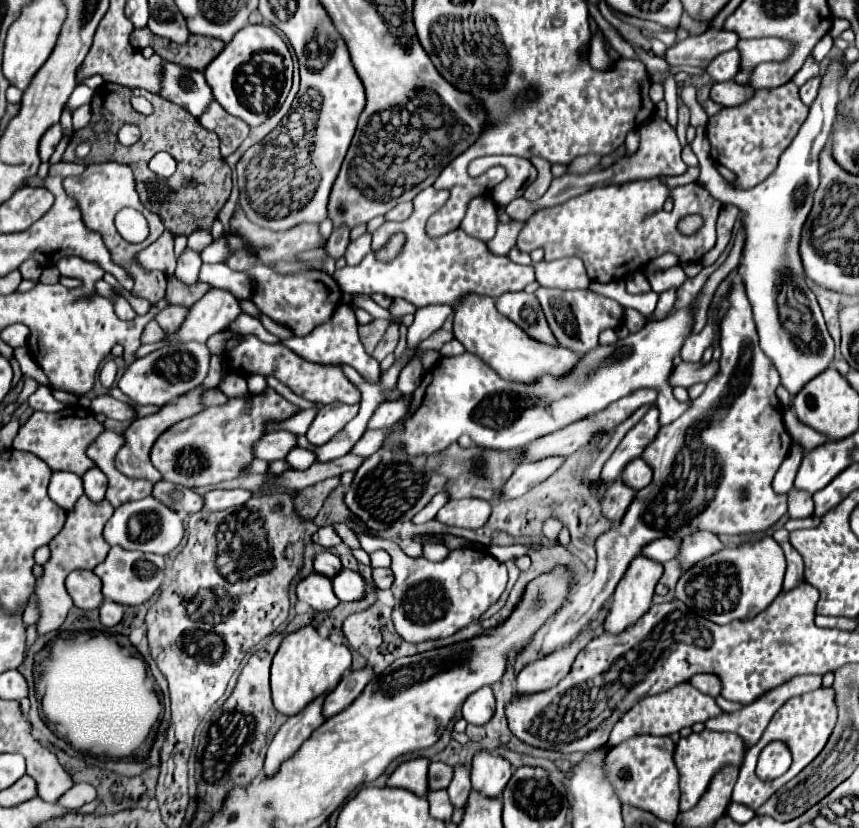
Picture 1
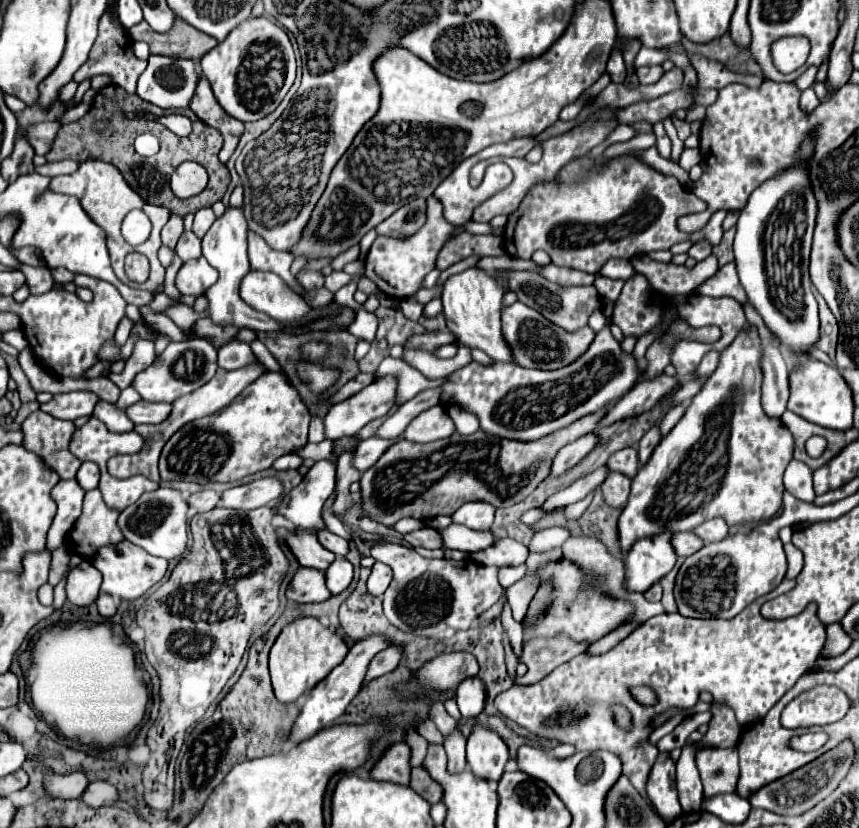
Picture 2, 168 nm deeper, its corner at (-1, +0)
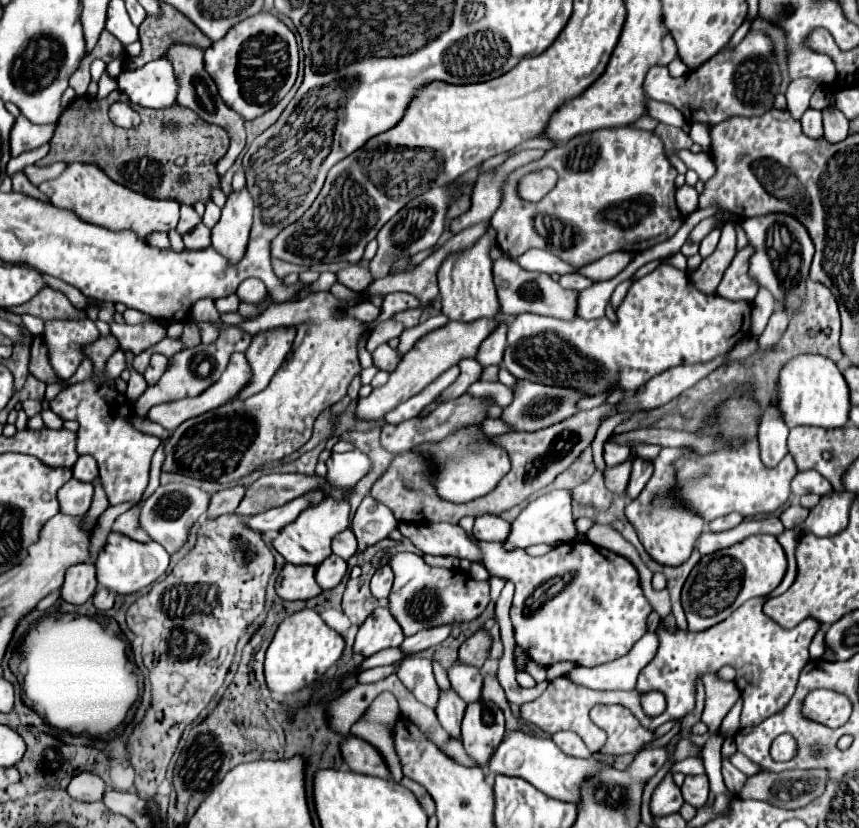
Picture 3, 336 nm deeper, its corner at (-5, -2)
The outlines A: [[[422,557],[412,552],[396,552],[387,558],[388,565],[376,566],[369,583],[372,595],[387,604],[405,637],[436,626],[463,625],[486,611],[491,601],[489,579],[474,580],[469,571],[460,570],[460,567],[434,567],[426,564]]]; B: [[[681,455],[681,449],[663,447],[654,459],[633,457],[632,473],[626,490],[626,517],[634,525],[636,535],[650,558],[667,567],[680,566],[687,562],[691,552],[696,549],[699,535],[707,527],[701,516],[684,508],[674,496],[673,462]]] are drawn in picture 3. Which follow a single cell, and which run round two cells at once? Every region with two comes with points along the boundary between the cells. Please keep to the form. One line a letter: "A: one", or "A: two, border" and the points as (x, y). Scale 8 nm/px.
A: two, border (388, 564), (394, 577), (385, 602)
B: two, border (652, 459), (653, 469), (651, 475), (639, 493), (628, 500)

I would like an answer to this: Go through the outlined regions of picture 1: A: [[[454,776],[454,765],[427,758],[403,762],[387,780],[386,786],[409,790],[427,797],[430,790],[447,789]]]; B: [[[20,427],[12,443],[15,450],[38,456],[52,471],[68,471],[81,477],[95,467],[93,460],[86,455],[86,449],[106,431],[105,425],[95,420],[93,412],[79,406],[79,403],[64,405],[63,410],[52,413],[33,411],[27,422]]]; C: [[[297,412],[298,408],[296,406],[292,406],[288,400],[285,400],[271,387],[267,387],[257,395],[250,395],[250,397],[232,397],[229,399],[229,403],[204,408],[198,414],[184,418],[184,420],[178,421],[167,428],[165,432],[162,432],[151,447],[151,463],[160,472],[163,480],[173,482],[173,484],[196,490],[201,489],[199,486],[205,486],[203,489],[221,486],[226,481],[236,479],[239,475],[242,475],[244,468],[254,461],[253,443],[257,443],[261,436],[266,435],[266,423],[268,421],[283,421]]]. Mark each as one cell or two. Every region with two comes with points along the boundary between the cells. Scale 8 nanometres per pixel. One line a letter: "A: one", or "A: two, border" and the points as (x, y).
A: two, border (430, 760), (428, 765), (429, 790)
B: one
C: one

